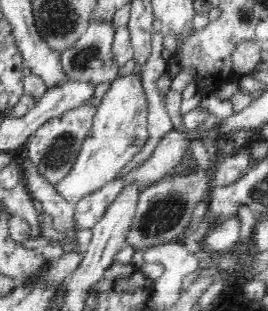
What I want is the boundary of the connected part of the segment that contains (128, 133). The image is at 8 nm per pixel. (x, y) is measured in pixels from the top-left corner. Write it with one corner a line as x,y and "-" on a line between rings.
135,71
126,76
119,74
119,76
111,82
111,88
105,94
103,100
101,100
101,104
96,108
90,133
82,142
81,150
79,151
73,168
61,182
56,184
56,190
58,190
58,193
65,200
77,203
81,198
85,198
87,194
91,194
91,192
95,192
102,186
105,186
110,180
115,179
115,176
117,176
121,168
123,168
135,154
139,154
141,148
145,146
149,138
148,110
147,96
145,96
145,91
143,91
143,81
141,77
141,71

